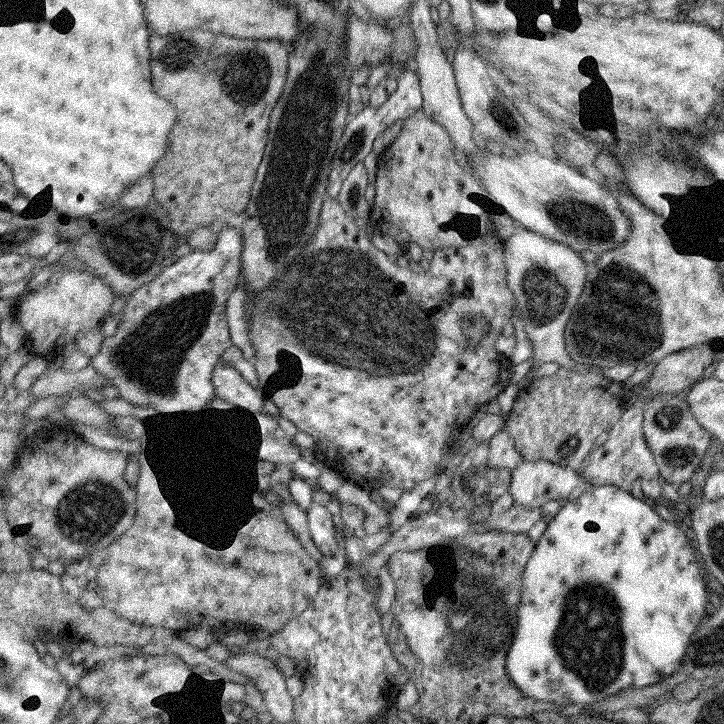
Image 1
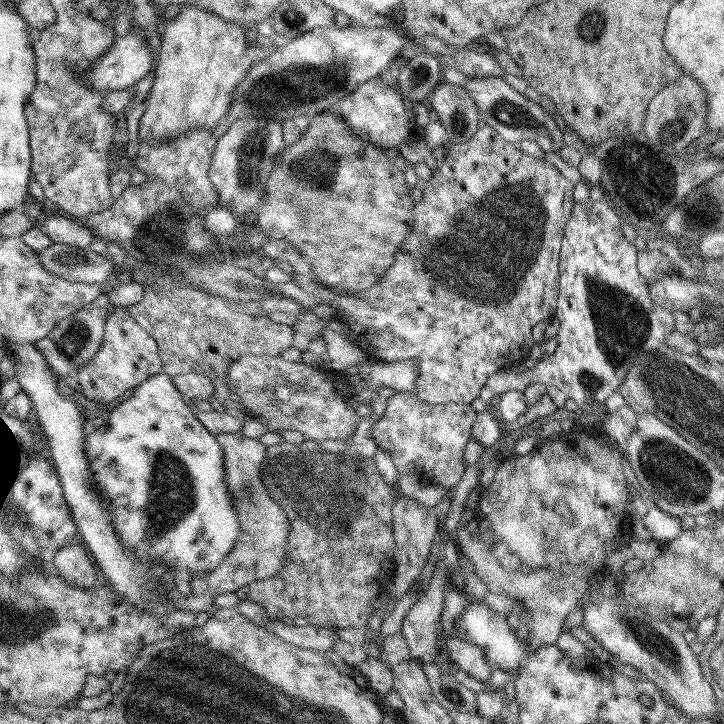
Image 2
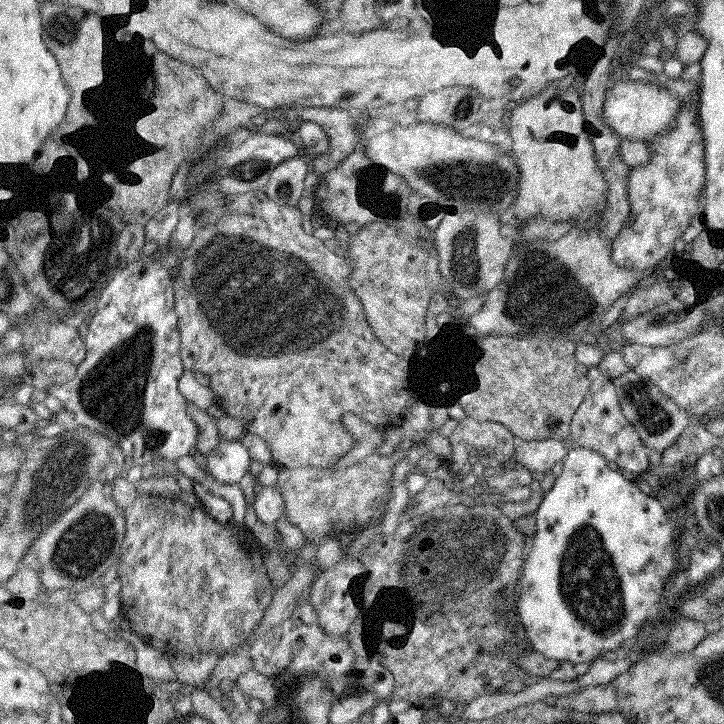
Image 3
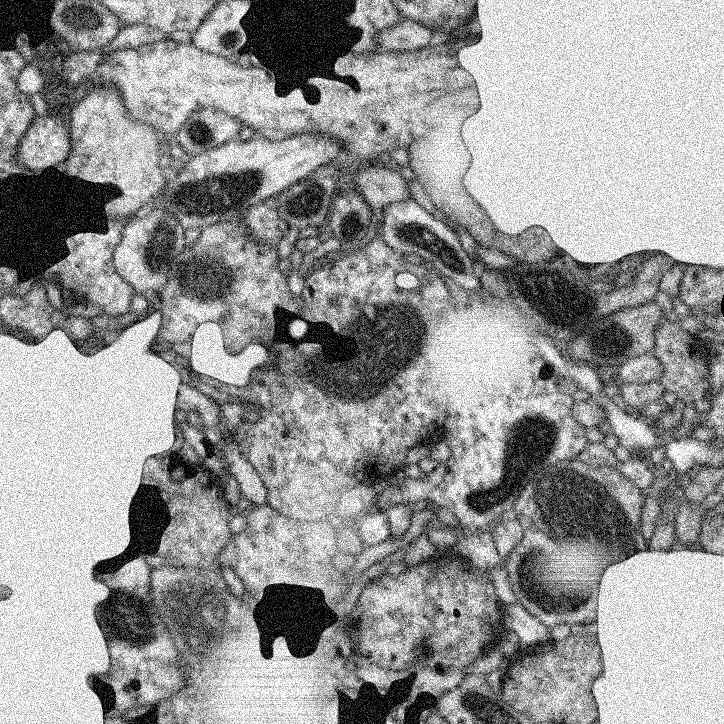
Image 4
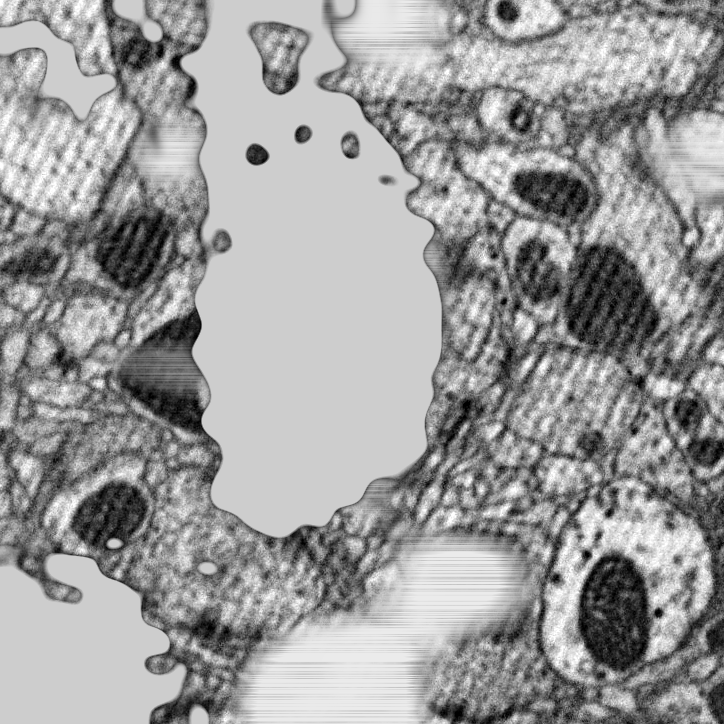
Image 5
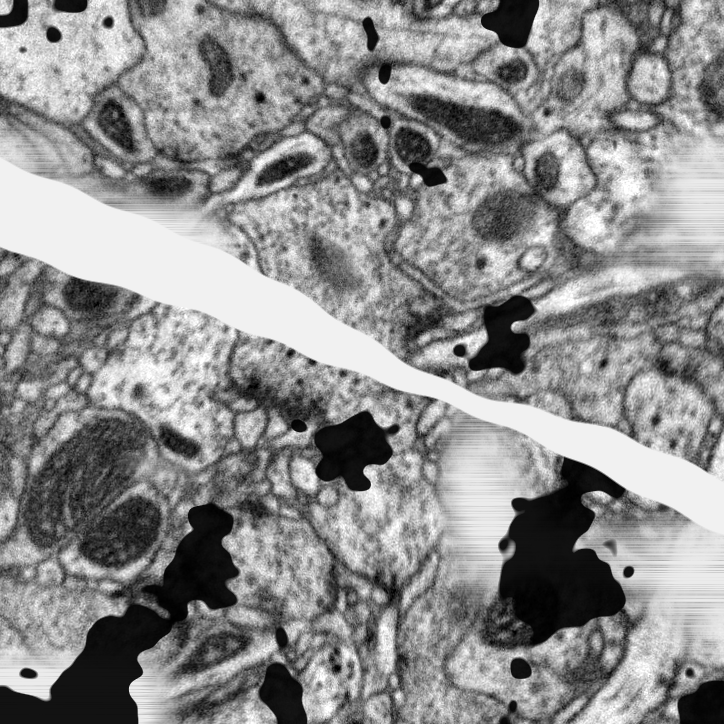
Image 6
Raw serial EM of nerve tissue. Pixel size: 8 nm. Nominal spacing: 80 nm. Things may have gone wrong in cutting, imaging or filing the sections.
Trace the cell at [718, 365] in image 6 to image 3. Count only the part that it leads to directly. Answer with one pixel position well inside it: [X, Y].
[658, 421]

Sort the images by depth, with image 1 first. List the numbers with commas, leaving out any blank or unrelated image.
1, 5, 3, 2, 4, 6

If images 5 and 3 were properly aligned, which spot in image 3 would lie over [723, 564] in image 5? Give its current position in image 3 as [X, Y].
[687, 537]

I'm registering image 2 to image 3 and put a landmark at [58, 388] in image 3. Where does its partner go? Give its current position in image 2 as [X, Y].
[669, 314]

